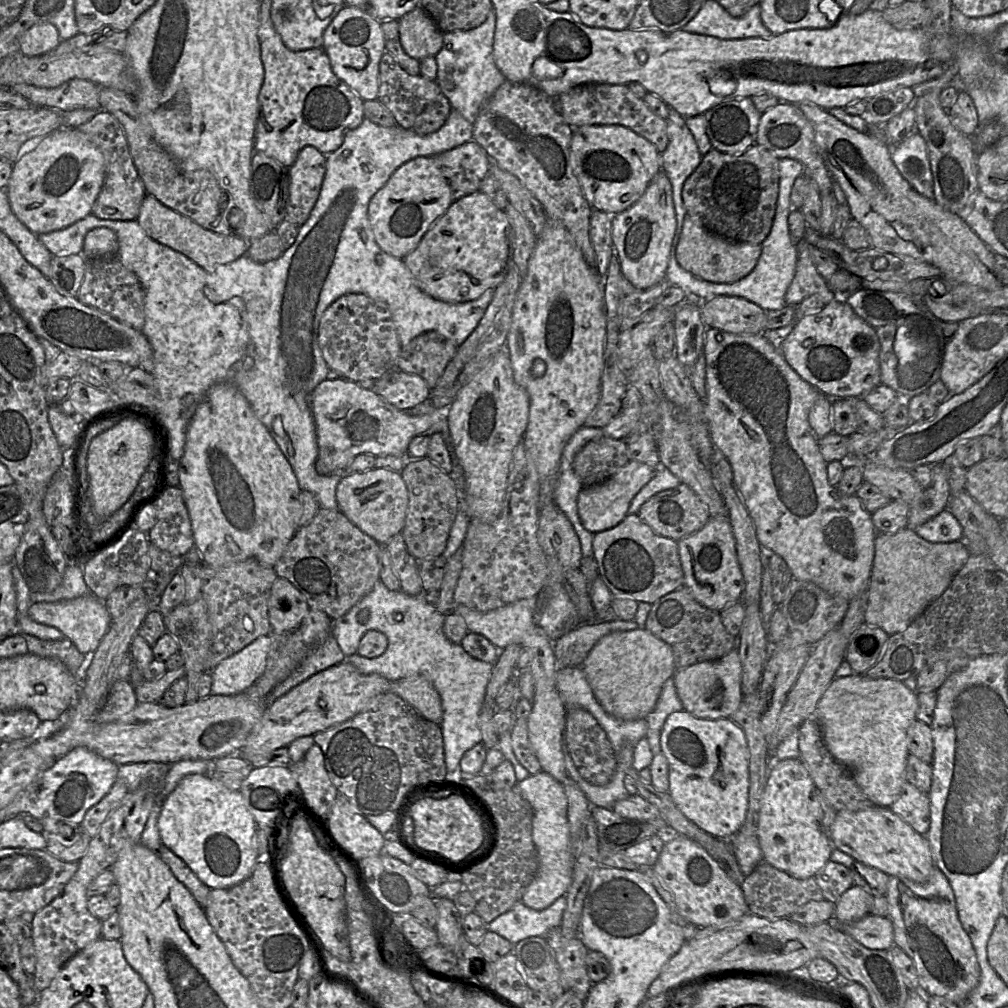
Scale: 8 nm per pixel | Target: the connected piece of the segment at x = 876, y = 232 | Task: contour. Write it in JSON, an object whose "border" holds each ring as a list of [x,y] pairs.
{"border":[[[813,103],[798,104],[800,110],[811,122],[815,131],[815,143],[820,156],[833,180],[842,188],[852,219],[866,229],[871,246],[924,260],[938,267],[942,277],[954,283],[975,285],[987,290],[999,288],[1002,283],[994,273],[994,252],[958,214],[950,212],[934,200],[918,193],[902,176],[891,158],[891,147],[873,138],[867,132],[860,132]]]}

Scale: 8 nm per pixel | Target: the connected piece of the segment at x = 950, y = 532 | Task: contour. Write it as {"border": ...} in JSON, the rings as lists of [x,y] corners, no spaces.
{"border":[[[947,509],[918,526],[915,533],[932,543],[956,542],[962,540],[963,537],[960,523]]]}

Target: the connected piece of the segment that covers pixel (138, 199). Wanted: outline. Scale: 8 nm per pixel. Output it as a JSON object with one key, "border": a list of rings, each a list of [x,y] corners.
{"border":[[[102,109],[77,129],[90,137],[105,157],[105,180],[93,205],[92,214],[106,220],[131,221],[137,219],[141,204],[148,194],[134,165],[122,126],[113,115]]]}

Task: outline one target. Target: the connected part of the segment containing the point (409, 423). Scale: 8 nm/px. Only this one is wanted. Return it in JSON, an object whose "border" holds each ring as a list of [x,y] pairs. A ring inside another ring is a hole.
{"border":[[[331,370],[327,378],[310,395],[318,445],[315,469],[320,475],[341,475],[359,454],[405,457],[413,438],[424,434],[439,420],[443,420],[443,416],[448,417],[449,407],[436,409],[432,414],[411,416],[386,402],[373,389],[364,389],[359,383],[341,378]]]}

